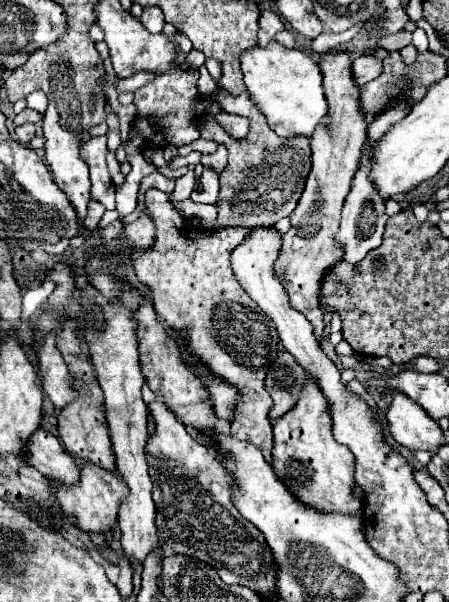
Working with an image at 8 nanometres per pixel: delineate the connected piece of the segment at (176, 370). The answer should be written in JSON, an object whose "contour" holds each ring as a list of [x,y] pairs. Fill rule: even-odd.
{"contour":[[[141,295],[141,307],[135,313],[135,321],[139,325],[137,335],[141,337],[139,339],[139,361],[141,361],[141,369],[143,369],[145,381],[151,387],[151,391],[155,395],[163,397],[163,401],[169,405],[169,409],[177,415],[177,419],[183,421],[183,425],[187,429],[193,431],[193,435],[197,435],[195,431],[215,427],[217,419],[211,413],[211,405],[207,403],[207,393],[205,393],[201,381],[183,363],[183,359],[179,355],[179,349],[177,349],[177,343],[167,335],[167,329],[157,319],[153,303],[149,301],[147,295]]]}

